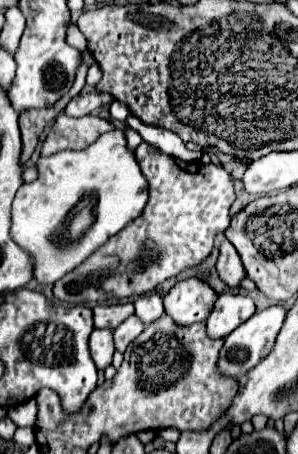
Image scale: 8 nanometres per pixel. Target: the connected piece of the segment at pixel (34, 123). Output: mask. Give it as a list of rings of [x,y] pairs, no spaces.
[[[86,50],[84,52],[86,56],[86,64],[80,68],[80,78],[76,78],[76,84],[74,88],[62,96],[56,104],[48,106],[48,108],[36,108],[36,110],[28,110],[28,112],[22,112],[20,114],[20,132],[22,132],[22,162],[26,162],[34,148],[36,148],[36,142],[38,142],[38,136],[42,134],[42,130],[46,128],[48,122],[52,122],[62,110],[64,106],[70,102],[72,96],[76,96],[80,92],[80,86],[84,86],[84,78],[86,78],[86,70],[90,64],[94,64],[94,58],[90,56],[90,52]]]

